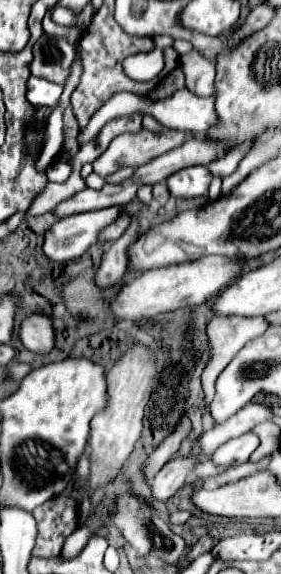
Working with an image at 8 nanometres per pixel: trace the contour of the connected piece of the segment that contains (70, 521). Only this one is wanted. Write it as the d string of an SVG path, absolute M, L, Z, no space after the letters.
M58 495L32 511L34 519L40 525L36 547L32 555L52 557L62 551L62 545L68 535L80 527L78 503L72 497Z

